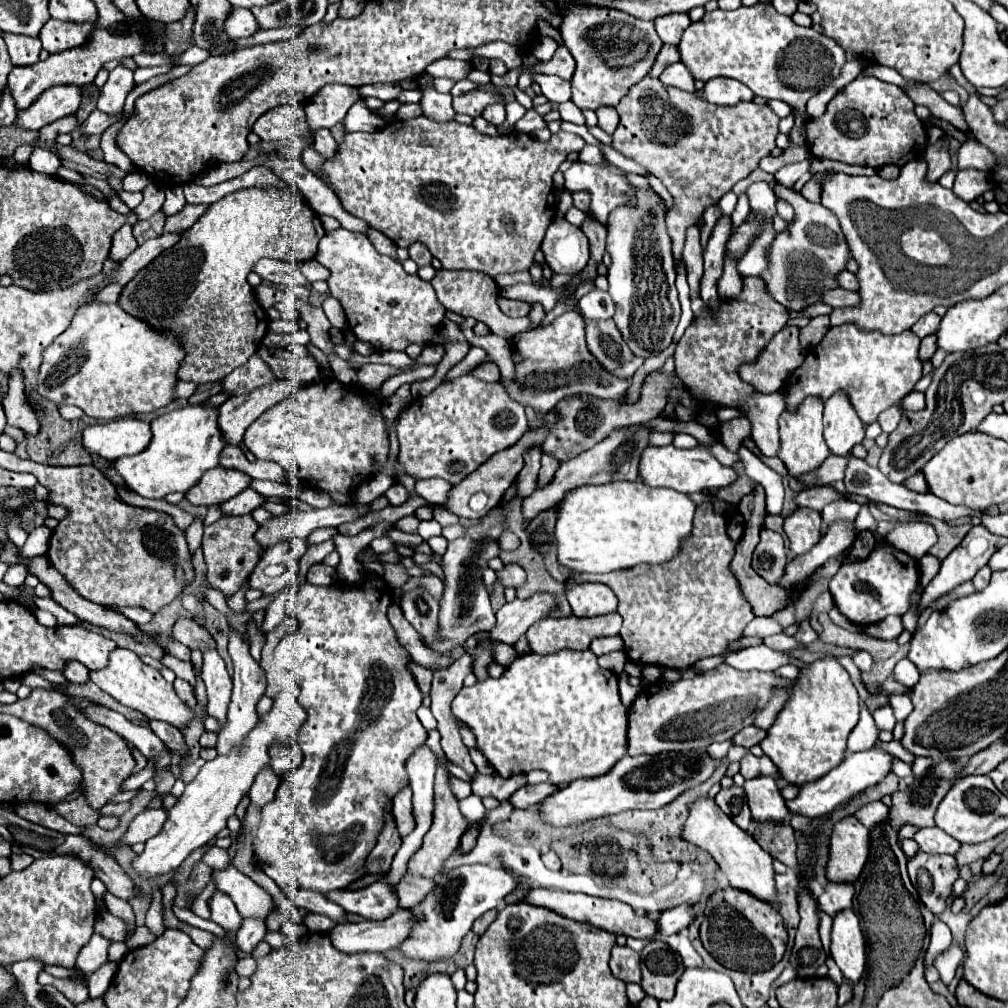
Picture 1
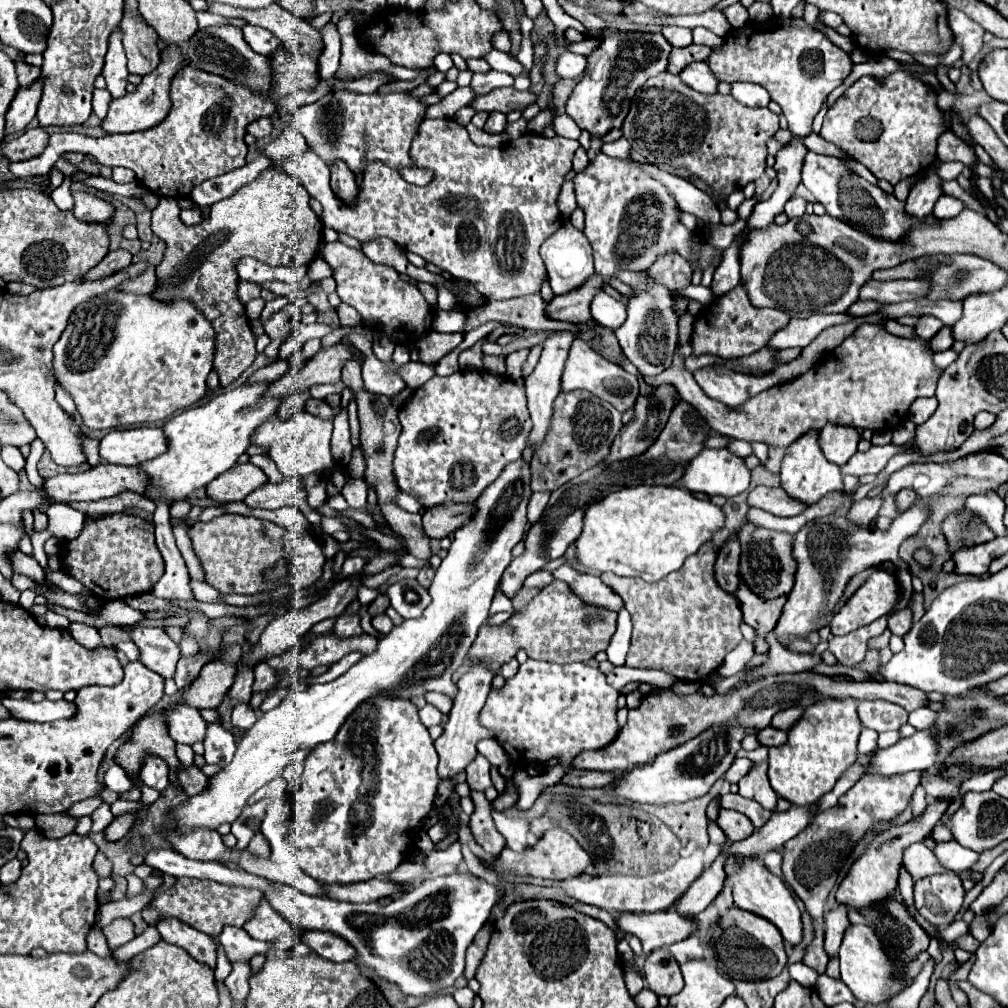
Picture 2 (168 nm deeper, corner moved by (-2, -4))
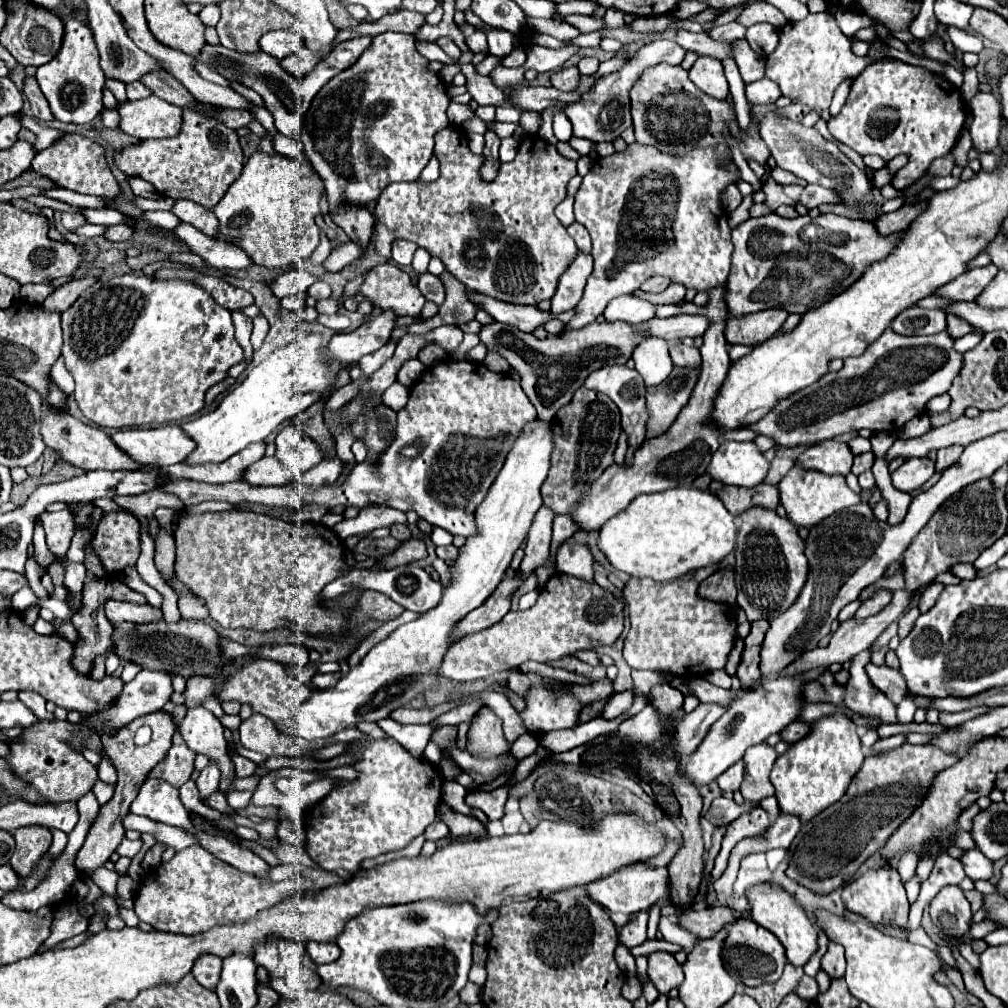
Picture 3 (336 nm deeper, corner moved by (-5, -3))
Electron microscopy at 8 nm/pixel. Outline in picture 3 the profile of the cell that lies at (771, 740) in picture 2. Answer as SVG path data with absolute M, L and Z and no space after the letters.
M793 721L791 725L787 725L781 733L783 741L787 743L797 743L799 739L803 739L807 733L811 731L811 723L803 723L803 721Z

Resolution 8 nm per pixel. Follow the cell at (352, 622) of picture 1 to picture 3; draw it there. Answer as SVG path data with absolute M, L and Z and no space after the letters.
M363 739L355 741L351 753L361 755L361 761L355 763L359 777L357 781L343 781L335 787L323 801L319 801L305 821L307 829L307 853L309 857L325 871L355 875L361 867L359 863L369 857L377 857L387 851L405 847L417 835L421 835L427 825L437 819L437 805L441 801L441 775L425 759L411 757L395 739Z

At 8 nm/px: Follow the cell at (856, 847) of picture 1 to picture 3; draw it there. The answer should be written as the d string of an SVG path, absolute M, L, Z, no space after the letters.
M887 865L877 869L877 871L867 871L857 881L853 881L847 887L843 887L843 895L841 897L845 901L845 907L851 913L861 915L863 919L867 919L869 923L873 923L877 927L885 927L885 925L899 927L899 929L907 927L909 901L907 901L907 895L905 895L905 887L901 885L899 873L891 871Z

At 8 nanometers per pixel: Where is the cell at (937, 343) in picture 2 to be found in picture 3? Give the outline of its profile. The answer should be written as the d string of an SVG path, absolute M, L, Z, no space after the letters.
M947 315L947 331L953 339L959 339L959 337L971 333L973 327L969 327L969 323L963 323L963 319L959 319L957 315Z

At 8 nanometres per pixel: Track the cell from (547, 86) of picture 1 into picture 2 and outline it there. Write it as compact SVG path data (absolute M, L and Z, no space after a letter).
M490 50L490 52L484 56L484 60L490 64L492 70L500 70L500 72L512 74L514 78L516 78L516 76L522 76L522 74L528 74L528 72L524 70L524 66L522 66L516 58L512 58L512 56L506 54L506 52L500 52L500 50Z

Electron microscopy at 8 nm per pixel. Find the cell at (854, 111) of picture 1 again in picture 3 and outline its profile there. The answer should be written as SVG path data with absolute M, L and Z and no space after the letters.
M901 61L871 63L871 67L867 67L867 71L863 71L863 75L857 75L853 79L847 103L843 105L843 109L837 117L829 119L827 127L829 127L829 133L837 141L855 149L859 155L875 153L885 161L891 161L897 155L907 155L909 157L907 165L903 169L899 169L893 179L895 189L907 189L913 183L917 183L921 177L925 177L933 159L947 155L955 147L955 143L961 135L961 129L965 125L965 117L967 117L963 103L965 103L963 95L953 83L949 83L943 75L931 73L925 67L917 67L917 65L909 65L909 63L901 63Z

